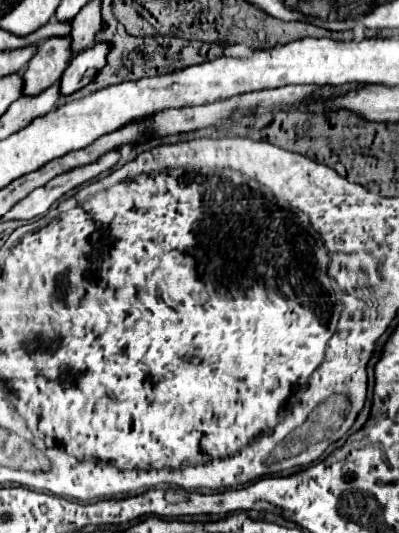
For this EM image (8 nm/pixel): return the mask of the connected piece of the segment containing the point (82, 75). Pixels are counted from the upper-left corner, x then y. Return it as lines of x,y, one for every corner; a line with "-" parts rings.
96,42
92,48
76,54
60,78
60,92
72,94
90,84
96,74
106,66
108,52
110,46
106,42

